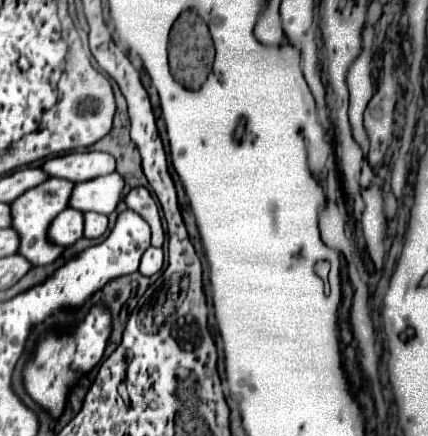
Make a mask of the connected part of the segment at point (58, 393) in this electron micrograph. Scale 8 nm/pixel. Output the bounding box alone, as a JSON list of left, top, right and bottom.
[24,306,110,418]

